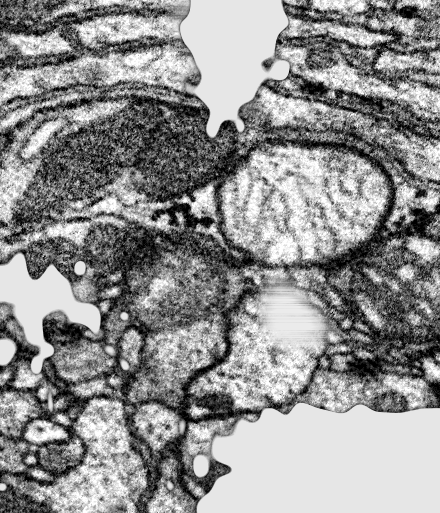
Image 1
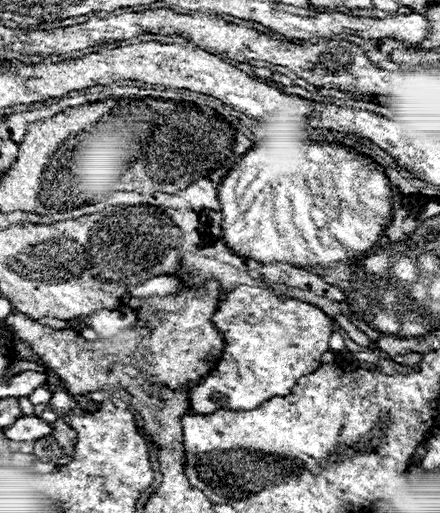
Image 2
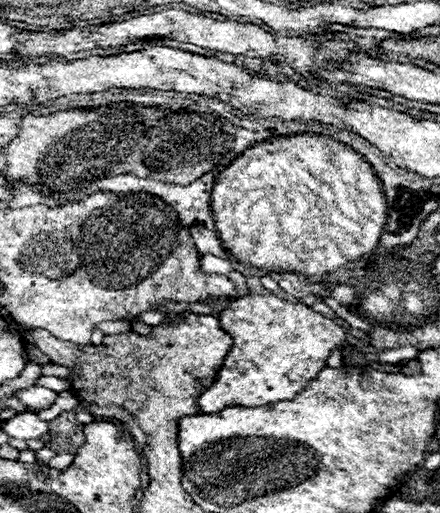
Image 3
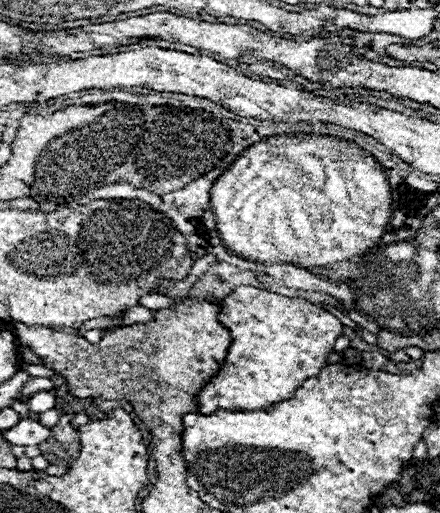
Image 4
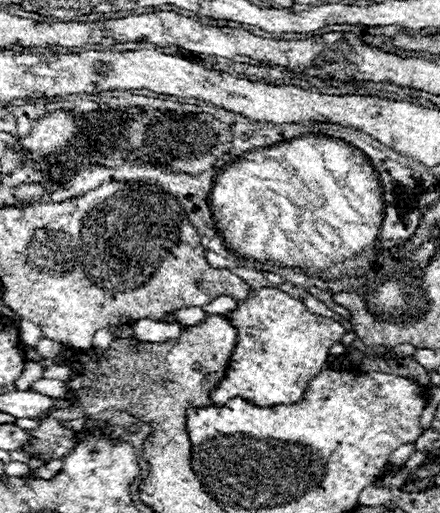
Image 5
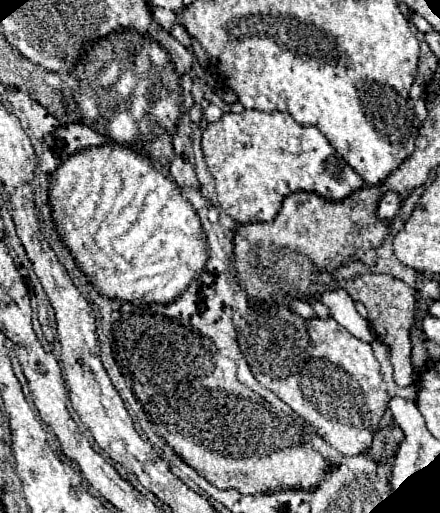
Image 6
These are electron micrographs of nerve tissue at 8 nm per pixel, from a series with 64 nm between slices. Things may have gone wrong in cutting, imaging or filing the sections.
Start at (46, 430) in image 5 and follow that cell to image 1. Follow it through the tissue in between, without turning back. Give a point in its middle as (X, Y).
(59, 458)

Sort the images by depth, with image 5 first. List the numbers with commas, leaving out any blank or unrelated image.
5, 3, 4, 2, 6, 1

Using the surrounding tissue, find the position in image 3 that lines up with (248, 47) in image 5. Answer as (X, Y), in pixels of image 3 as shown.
(255, 41)

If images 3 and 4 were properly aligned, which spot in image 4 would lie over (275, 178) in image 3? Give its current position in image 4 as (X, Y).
(275, 177)

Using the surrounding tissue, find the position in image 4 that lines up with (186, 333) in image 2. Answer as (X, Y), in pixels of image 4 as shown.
(192, 332)

